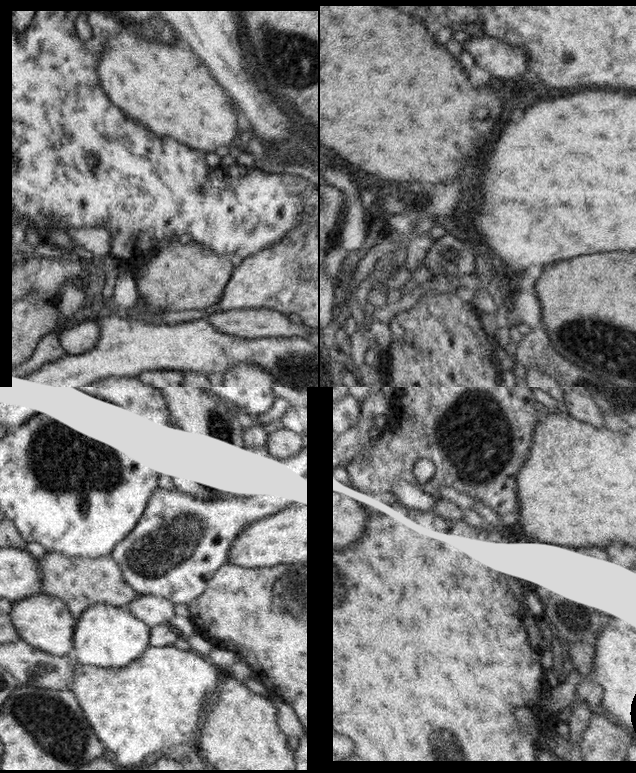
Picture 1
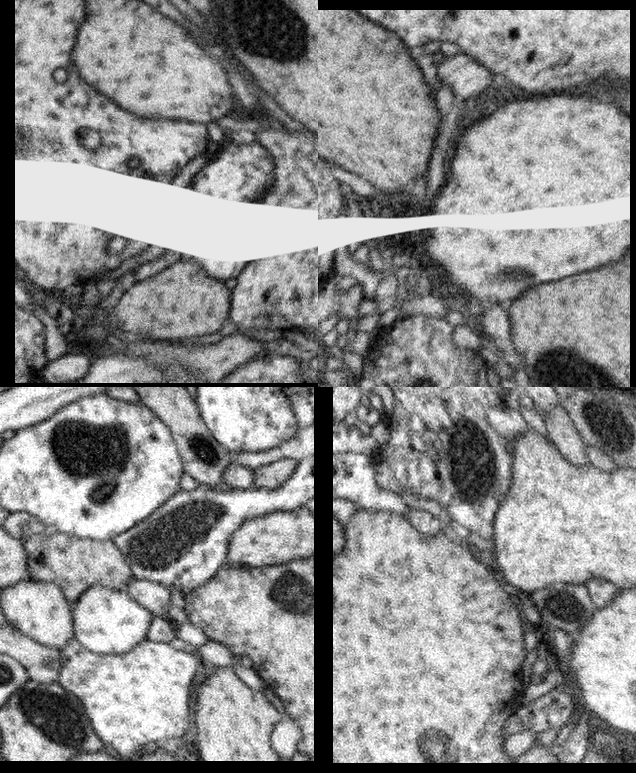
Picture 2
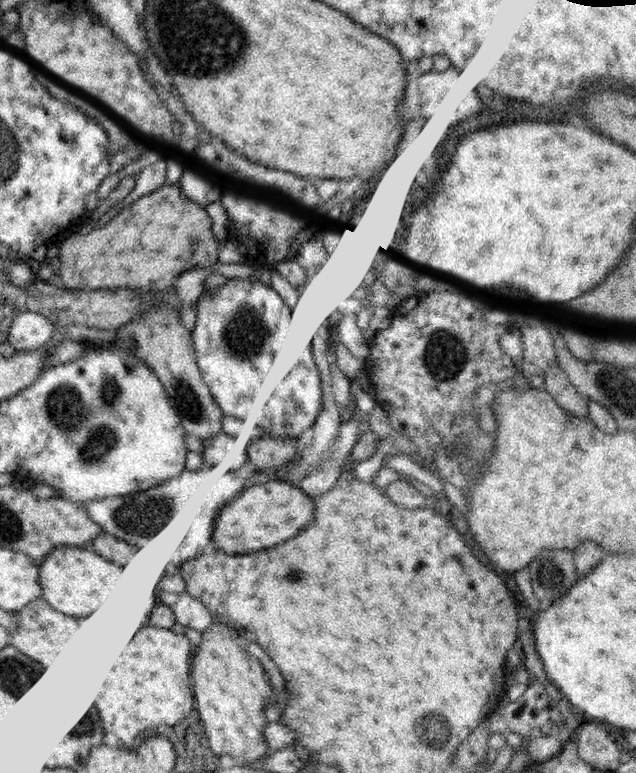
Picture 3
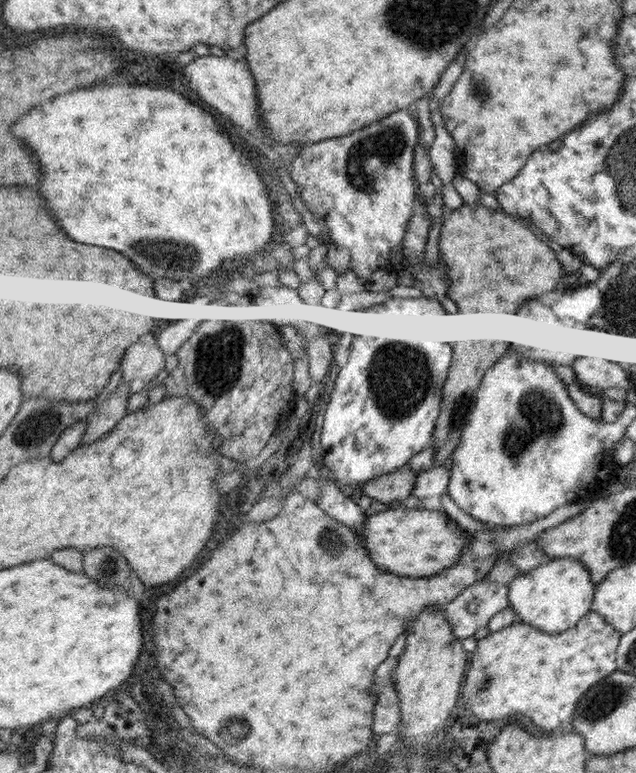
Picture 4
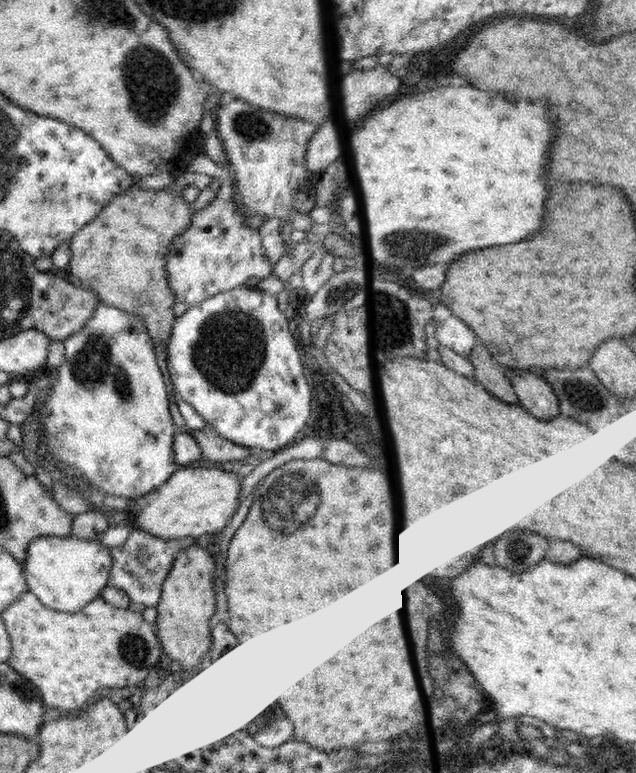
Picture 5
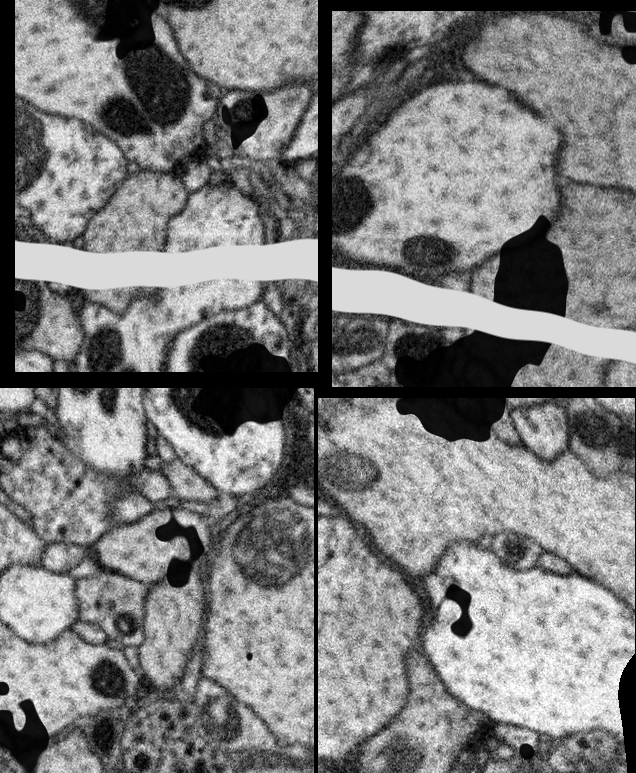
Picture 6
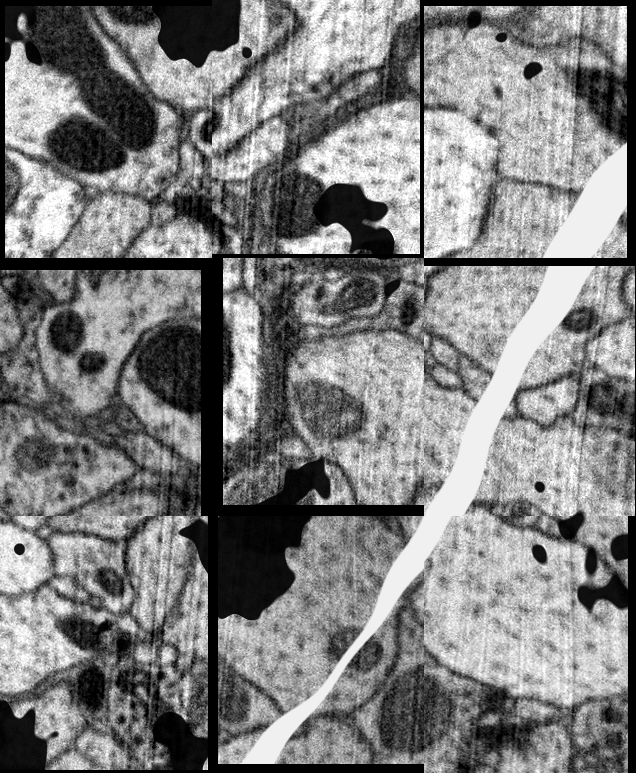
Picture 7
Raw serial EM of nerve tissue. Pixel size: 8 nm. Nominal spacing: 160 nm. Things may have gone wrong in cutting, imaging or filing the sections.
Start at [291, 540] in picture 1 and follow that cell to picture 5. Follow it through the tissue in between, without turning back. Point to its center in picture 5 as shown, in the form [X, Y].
[193, 502]

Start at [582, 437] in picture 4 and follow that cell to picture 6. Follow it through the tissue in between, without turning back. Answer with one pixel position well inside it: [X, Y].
[218, 236]

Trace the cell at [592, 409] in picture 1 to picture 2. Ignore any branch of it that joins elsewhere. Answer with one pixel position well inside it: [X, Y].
[561, 431]

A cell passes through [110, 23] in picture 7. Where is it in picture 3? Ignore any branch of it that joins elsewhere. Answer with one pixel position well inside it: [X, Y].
[284, 75]

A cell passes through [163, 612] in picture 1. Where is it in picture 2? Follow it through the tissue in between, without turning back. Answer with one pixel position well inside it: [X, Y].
[156, 598]

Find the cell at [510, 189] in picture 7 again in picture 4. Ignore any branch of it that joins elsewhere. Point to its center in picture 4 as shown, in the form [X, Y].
[66, 328]

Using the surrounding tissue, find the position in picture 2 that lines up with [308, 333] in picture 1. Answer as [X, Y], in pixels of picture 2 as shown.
[307, 351]

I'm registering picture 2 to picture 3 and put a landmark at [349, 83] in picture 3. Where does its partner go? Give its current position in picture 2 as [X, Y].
[354, 75]

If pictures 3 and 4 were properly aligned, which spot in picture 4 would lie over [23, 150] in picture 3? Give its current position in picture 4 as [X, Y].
[600, 166]

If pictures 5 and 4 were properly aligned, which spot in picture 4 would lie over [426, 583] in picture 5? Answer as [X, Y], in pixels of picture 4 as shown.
[199, 580]

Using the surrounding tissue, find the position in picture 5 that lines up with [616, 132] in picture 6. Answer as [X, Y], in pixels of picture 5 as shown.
[577, 126]

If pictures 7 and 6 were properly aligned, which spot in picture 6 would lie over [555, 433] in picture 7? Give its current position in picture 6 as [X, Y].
[547, 459]

